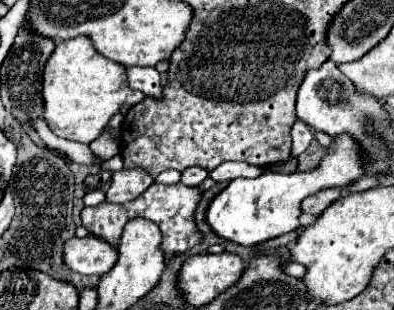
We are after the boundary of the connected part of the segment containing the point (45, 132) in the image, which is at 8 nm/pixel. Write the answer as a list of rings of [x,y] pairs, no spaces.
[[[35,121],[35,129],[39,133],[39,137],[49,145],[49,147],[55,147],[55,149],[61,149],[65,151],[75,163],[83,163],[83,165],[101,165],[103,161],[97,161],[95,155],[91,153],[89,145],[83,145],[83,143],[73,143],[73,141],[67,141],[67,139],[61,139],[57,135],[53,135],[49,131],[49,127],[43,123],[43,121]]]

